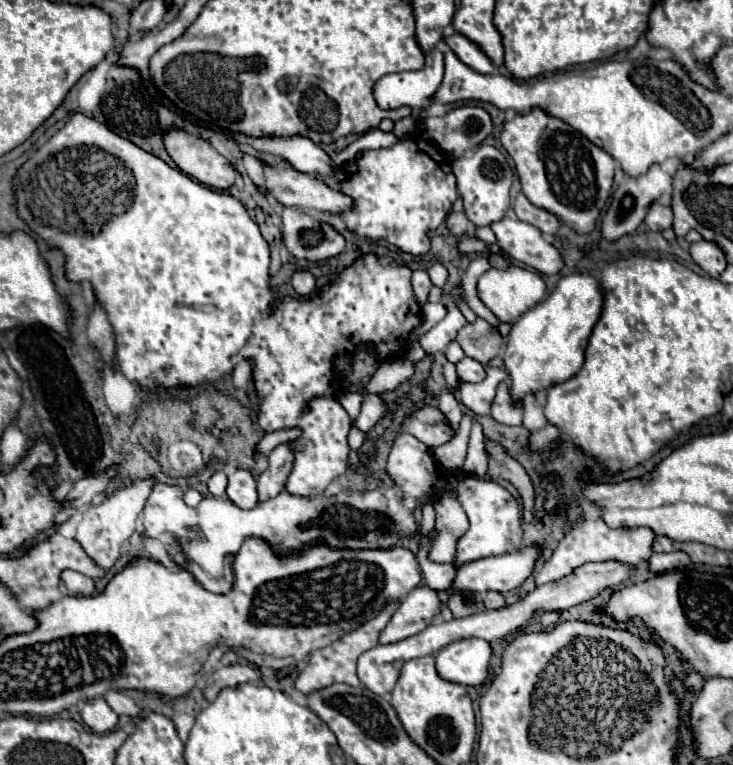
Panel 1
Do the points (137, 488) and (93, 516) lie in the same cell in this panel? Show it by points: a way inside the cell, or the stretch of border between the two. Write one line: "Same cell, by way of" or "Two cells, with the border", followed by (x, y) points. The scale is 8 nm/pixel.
Same cell, by way of (98, 509), (92, 513)

